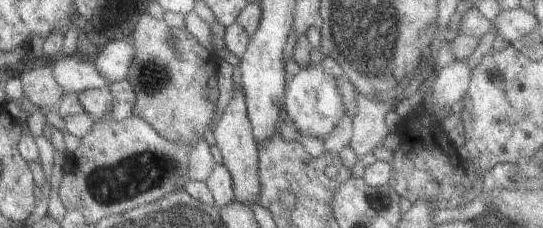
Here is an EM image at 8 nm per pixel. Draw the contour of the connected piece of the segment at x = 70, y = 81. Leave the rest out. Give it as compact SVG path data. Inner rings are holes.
M71 54L55 60L48 65L56 84L64 93L109 89L109 82L96 71L92 58L81 59Z

